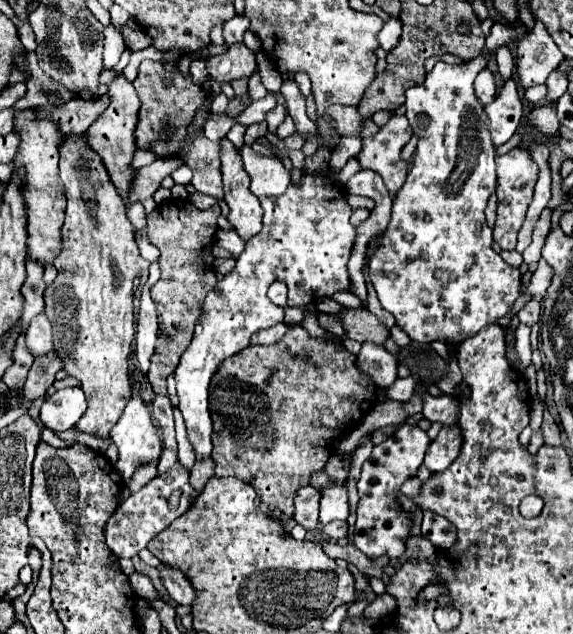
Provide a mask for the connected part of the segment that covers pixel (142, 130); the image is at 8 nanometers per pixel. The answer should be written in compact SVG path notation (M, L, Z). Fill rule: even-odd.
M142 61L134 87L142 101L136 127L136 149L152 151L156 159L182 159L184 165L188 165L194 173L190 185L196 191L222 201L224 187L220 177L220 143L208 141L204 133L196 133L194 137L188 135L188 127L192 125L196 113L200 109L210 109L206 89L196 85L190 75L182 75L178 67L174 67L172 71L164 69L160 61Z

